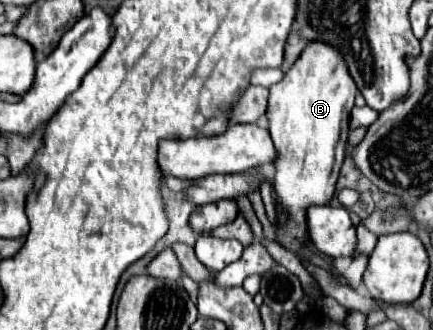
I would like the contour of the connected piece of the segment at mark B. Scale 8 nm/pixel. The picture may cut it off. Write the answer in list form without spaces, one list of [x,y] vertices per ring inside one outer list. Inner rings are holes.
[[[308,43],[284,79],[270,87],[266,117],[276,147],[274,193],[278,203],[276,243],[286,251],[300,255],[308,245],[306,207],[330,205],[334,185],[344,161],[344,149],[350,133],[350,111],[354,107],[356,83],[348,73],[340,51],[326,43]]]

